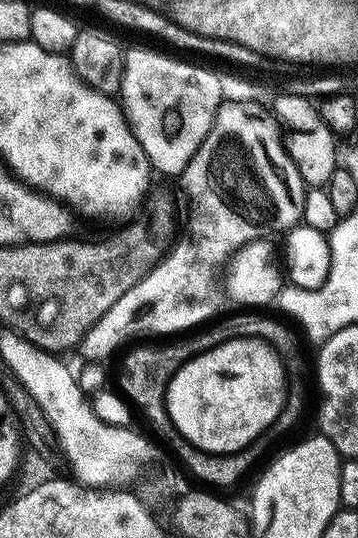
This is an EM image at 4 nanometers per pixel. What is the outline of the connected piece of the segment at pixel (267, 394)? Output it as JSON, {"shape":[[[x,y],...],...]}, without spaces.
{"shape":[[[238,338],[191,358],[167,385],[167,411],[177,432],[211,454],[235,454],[270,431],[283,411],[288,378],[282,359],[267,342]]]}

